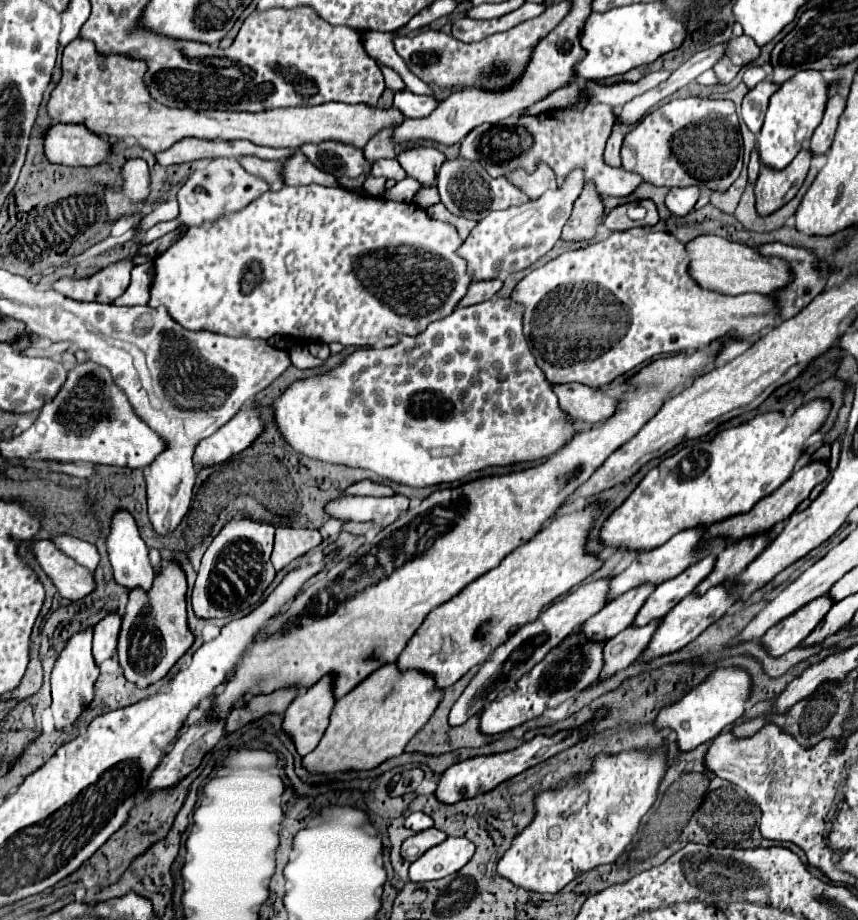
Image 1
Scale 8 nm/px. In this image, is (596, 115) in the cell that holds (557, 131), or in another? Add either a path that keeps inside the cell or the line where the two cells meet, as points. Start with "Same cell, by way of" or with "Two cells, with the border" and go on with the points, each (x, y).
Same cell, by way of (578, 133)

